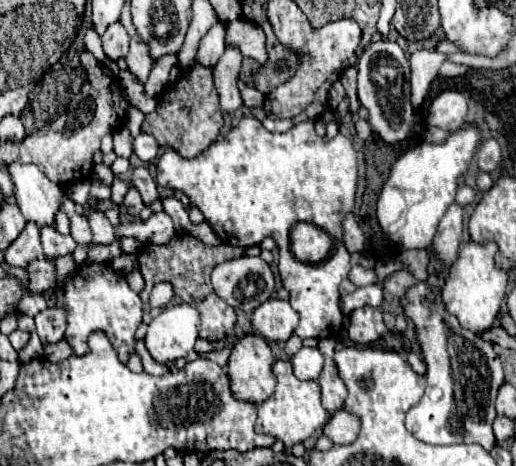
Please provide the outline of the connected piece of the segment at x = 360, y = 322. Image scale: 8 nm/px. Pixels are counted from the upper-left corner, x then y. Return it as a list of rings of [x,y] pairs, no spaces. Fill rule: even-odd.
[[[364,307],[364,309],[356,309],[350,315],[350,327],[348,327],[348,335],[354,343],[366,345],[366,343],[374,343],[378,341],[384,333],[386,333],[386,325],[382,321],[382,311],[380,309],[372,309],[372,307]]]

